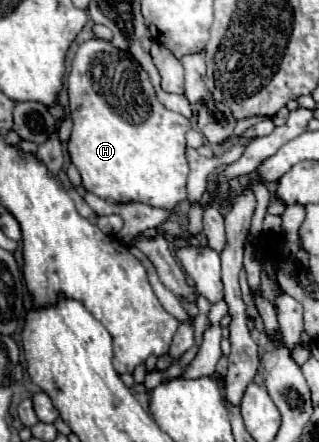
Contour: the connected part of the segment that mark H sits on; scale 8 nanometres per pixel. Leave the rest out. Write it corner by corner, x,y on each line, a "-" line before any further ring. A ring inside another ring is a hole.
84,41
72,61
72,71
68,77
68,97
70,117
74,121
68,141
68,153
82,175
82,187
86,191
102,197
112,205
138,201
160,209
174,209
186,199
186,179
190,171
184,135
190,129
190,121
180,113
168,111
156,99
146,71
140,71
138,61
134,61
130,53
116,49
110,41

